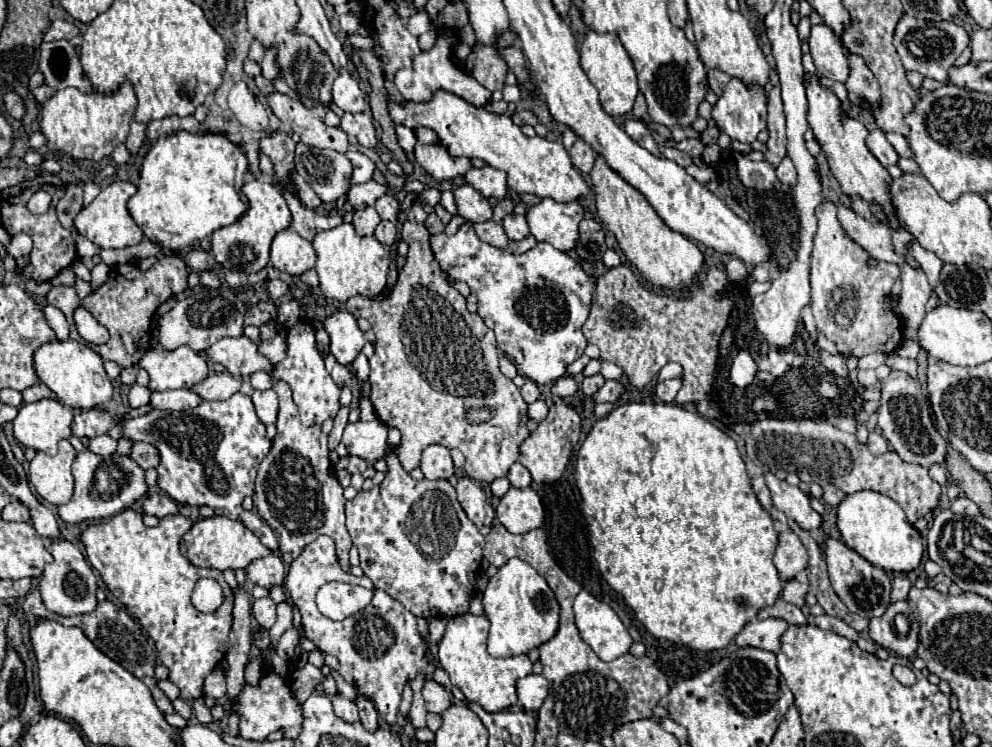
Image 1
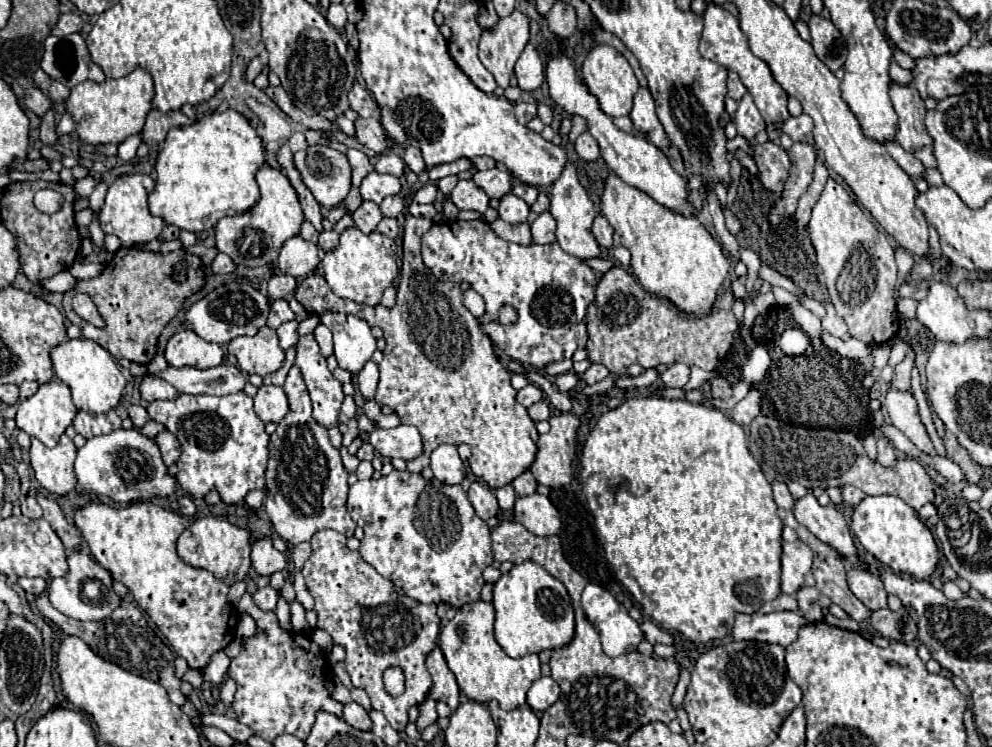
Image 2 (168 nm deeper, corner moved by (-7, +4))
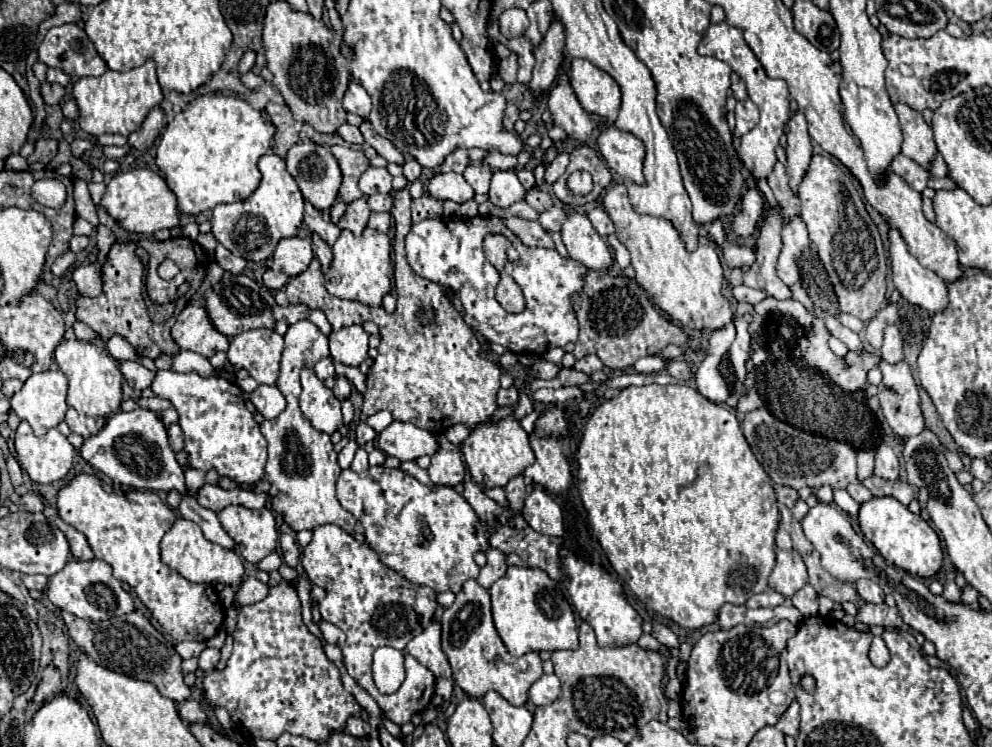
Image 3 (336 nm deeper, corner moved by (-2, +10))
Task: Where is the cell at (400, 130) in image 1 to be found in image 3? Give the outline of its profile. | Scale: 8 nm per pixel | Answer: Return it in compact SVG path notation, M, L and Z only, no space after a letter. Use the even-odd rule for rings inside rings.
M412 158L412 160L406 160L406 164L402 166L404 168L404 176L406 176L406 180L408 182L414 182L414 180L418 180L418 176L420 176L420 172L422 172L422 166Z

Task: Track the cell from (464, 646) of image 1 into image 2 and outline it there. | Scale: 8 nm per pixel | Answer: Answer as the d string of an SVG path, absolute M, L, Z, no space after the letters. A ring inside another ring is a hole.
M487 602L465 604L457 610L455 618L449 620L439 634L439 648L447 660L449 670L455 674L461 692L481 704L497 700L503 710L513 710L525 704L529 686L541 676L537 654L523 658L507 656L493 638L495 610Z

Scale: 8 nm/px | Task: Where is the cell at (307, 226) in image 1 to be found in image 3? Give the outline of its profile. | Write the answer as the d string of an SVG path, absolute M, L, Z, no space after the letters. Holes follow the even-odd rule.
M316 234L312 236L312 242L314 242L314 254L320 262L320 270L326 274L326 270L330 268L330 262L332 262L332 248L324 240L320 240L320 236L316 236Z

